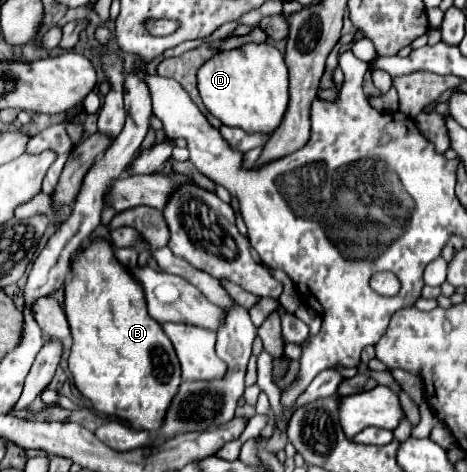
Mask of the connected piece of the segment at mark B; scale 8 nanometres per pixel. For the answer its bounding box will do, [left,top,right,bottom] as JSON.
[64,238,180,428]

